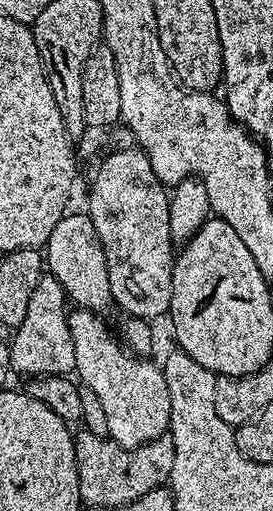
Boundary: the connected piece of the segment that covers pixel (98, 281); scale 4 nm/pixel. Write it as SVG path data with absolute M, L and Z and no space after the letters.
M70 212L57 223L43 249L44 264L48 274L62 285L70 302L82 310L103 313L113 303L109 289L108 266L105 265L104 250L93 229L93 221L86 212Z

